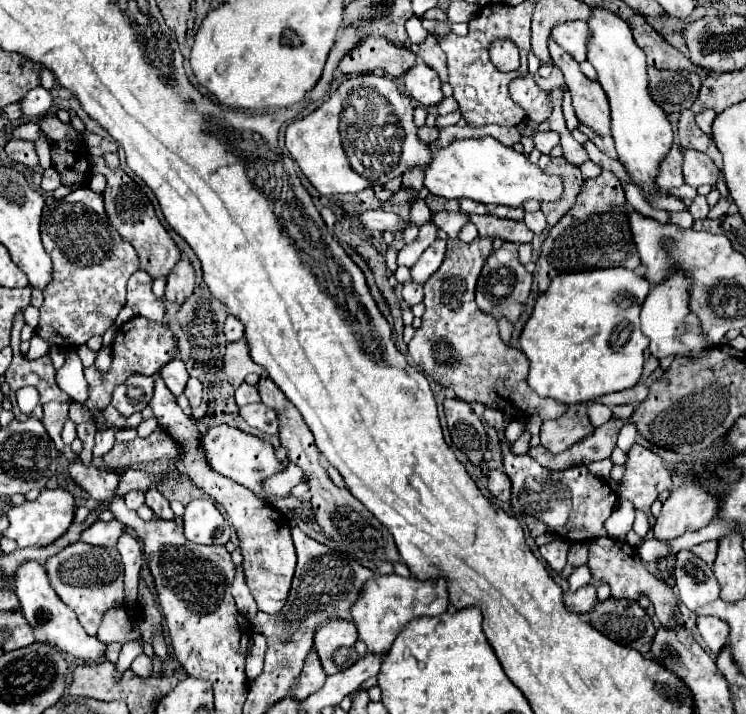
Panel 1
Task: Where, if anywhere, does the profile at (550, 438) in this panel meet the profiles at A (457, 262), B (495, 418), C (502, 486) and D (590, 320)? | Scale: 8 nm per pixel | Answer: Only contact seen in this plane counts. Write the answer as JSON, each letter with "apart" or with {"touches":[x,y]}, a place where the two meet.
{"A":{"touches":[557,417]},"B":"apart","C":"apart","D":{"touches":[577,403]}}

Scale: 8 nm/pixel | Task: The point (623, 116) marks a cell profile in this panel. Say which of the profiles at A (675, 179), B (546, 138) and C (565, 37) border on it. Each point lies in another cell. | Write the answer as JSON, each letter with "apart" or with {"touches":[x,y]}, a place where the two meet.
{"A":{"touches":[659,165]},"B":"apart","C":{"touches":[587,39]}}

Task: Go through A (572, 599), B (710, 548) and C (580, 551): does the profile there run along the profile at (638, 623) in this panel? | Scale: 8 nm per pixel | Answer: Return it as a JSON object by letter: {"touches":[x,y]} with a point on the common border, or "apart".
{"A":{"touches":[592,608]},"B":"apart","C":"apart"}

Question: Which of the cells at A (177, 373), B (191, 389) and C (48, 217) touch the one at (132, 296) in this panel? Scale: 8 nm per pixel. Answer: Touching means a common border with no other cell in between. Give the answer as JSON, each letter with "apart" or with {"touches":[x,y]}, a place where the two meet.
{"A":"apart","B":"apart","C":{"touches":[126,284]}}

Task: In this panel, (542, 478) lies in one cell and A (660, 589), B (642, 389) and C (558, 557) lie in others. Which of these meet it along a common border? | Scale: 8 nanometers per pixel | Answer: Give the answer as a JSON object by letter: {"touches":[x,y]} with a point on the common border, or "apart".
{"A":{"touches":[598,537]},"B":"apart","C":{"touches":[564,538]}}

